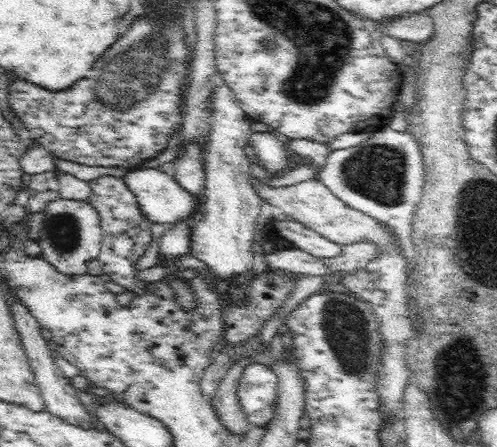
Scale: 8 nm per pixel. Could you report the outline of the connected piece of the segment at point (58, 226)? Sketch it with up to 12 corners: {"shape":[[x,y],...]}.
{"shape":[[88,200],[45,205],[42,259],[88,273],[104,242]]}

